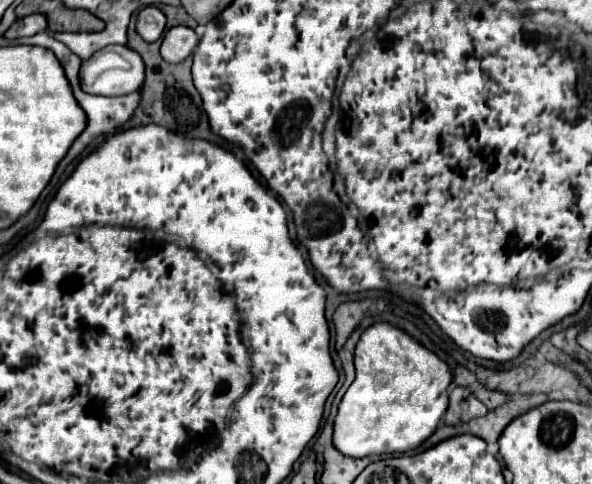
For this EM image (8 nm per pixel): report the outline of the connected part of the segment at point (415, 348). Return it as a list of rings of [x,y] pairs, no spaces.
[[[375,323],[363,331],[355,347],[355,369],[357,377],[339,403],[335,417],[335,447],[351,457],[363,457],[371,453],[405,453],[419,447],[427,437],[433,435],[441,415],[447,411],[447,389],[451,383],[451,369],[433,351],[423,347],[403,329],[391,323]]]

